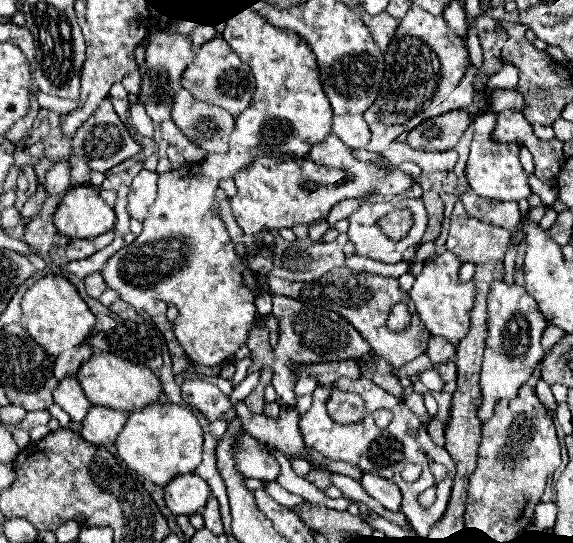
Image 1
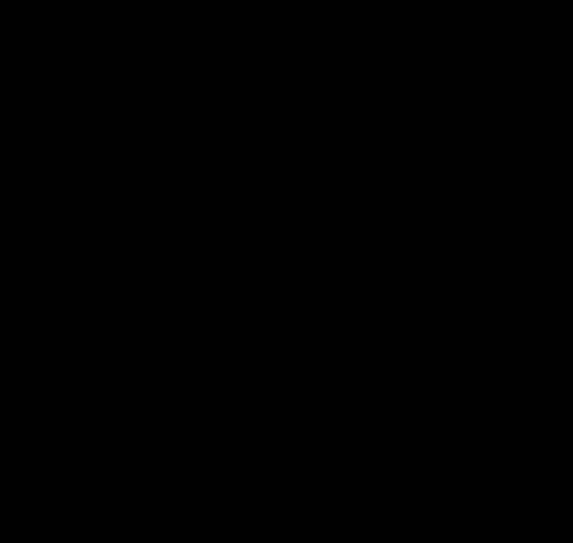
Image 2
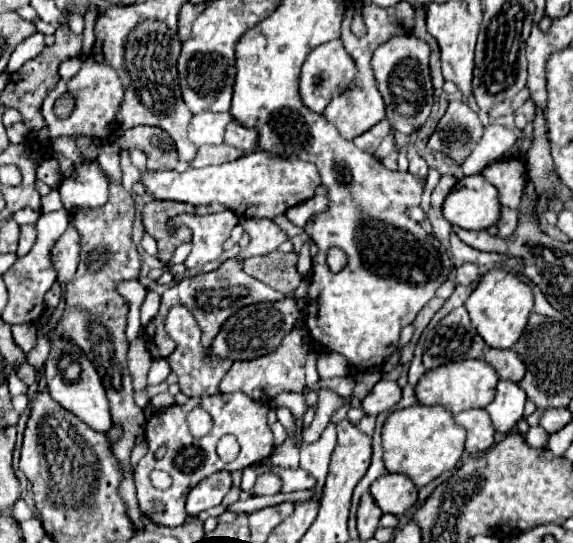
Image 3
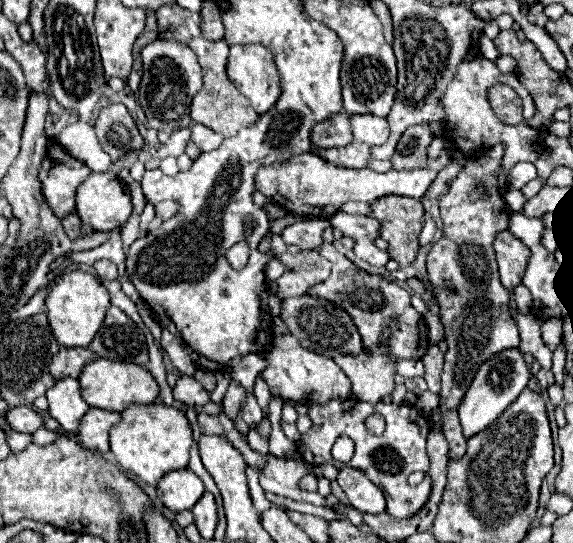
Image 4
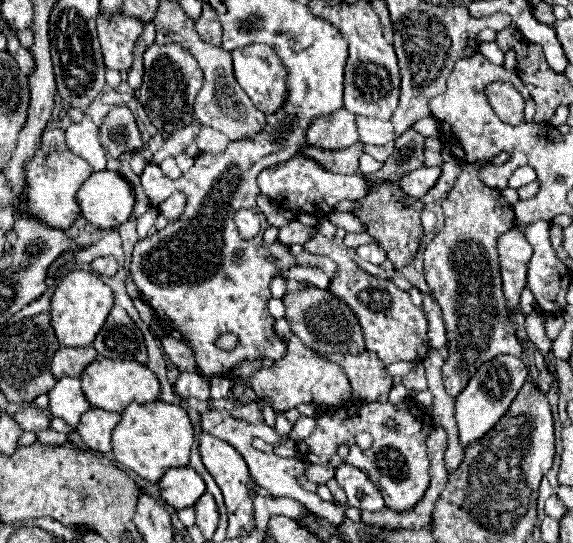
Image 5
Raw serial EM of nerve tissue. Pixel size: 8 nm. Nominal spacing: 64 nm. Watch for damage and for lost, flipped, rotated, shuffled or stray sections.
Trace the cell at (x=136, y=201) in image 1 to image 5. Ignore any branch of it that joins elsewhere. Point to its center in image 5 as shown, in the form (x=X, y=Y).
(x=177, y=144)

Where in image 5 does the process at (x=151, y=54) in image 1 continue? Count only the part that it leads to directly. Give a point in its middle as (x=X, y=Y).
(x=173, y=78)

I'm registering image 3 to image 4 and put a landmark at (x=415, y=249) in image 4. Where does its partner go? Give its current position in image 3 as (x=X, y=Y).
(x=157, y=249)

